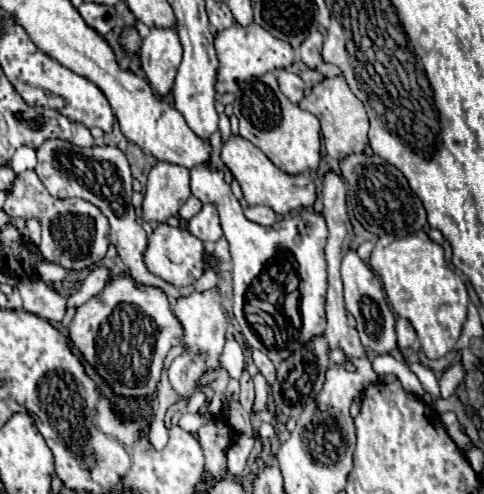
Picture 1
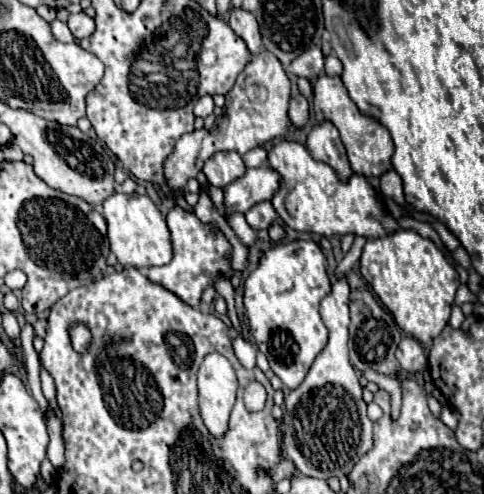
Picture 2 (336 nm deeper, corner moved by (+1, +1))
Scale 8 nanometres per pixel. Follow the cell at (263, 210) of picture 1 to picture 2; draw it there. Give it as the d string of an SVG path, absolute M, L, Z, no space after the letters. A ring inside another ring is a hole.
M261 201L245 213L245 219L253 229L269 229L271 223L277 219L277 213L269 201Z

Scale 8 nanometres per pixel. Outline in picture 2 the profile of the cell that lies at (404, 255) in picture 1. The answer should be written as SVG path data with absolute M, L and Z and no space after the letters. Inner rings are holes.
M395 231L385 237L367 239L361 255L361 275L407 335L429 343L445 329L459 275L431 239L415 231Z

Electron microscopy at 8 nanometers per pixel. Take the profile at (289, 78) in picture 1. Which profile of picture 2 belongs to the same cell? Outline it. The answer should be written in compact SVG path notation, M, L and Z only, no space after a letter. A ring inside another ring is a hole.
M301 93L291 97L289 117L291 117L293 125L297 125L297 127L303 127L307 123L307 119L309 119L309 103L307 103L307 99Z

